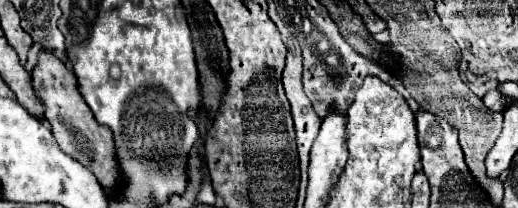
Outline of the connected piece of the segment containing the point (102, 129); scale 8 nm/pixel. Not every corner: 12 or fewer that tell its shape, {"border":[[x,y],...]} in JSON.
{"border":[[40,48],[32,88],[62,152],[106,192],[118,184],[112,132],[74,72]]}

